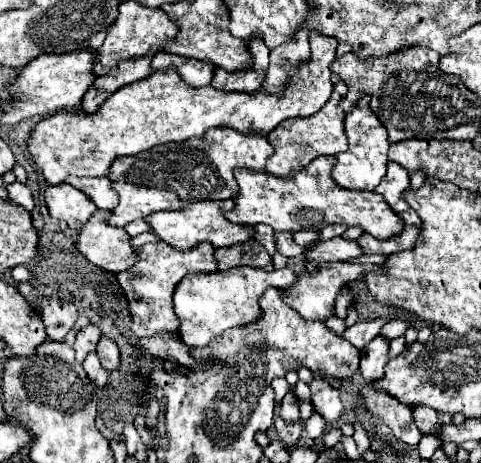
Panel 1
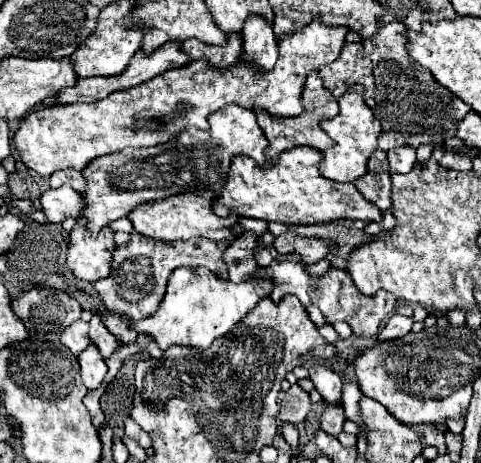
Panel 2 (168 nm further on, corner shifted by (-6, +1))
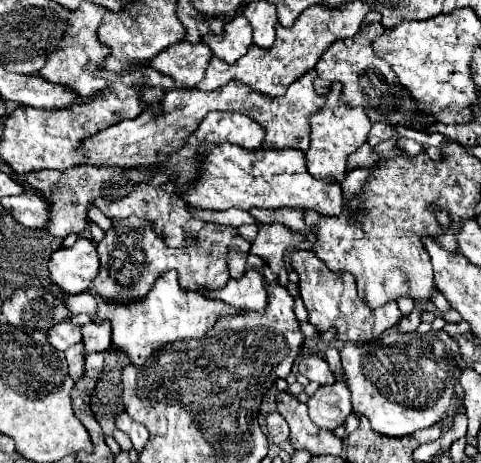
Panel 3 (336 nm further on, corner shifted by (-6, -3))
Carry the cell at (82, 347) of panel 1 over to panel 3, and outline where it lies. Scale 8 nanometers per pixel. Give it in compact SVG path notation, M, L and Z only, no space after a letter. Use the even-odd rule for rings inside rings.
M62 321L62 323L54 325L54 329L50 329L48 341L50 341L52 347L66 351L68 347L82 341L82 333L80 333L80 327L74 325L72 321Z

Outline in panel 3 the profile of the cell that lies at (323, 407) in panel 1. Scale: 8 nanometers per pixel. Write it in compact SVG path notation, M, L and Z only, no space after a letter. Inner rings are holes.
M308 357L300 361L300 373L304 377L308 377L310 381L316 381L318 385L334 385L334 373L330 371L328 363L322 357Z

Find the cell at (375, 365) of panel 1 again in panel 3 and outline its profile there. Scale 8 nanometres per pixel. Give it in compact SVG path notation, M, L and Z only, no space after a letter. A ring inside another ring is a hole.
M416 307L410 315L406 315L406 317L402 317L402 321L398 323L398 331L402 331L402 333L412 333L412 331L416 331L416 327L420 325L420 307Z

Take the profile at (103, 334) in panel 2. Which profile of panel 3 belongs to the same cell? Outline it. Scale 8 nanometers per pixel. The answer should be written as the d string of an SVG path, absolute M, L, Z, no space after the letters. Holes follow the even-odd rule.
M168 271L162 277L158 277L154 287L142 301L122 305L122 303L108 303L104 299L98 299L98 311L100 317L108 319L112 325L108 321L92 321L82 327L82 341L86 353L112 349L112 337L114 337L114 347L124 351L130 357L132 365L142 365L154 351L174 341L202 339L208 331L212 331L216 319L240 313L218 299L206 297L200 291L184 289L178 283L176 271Z

